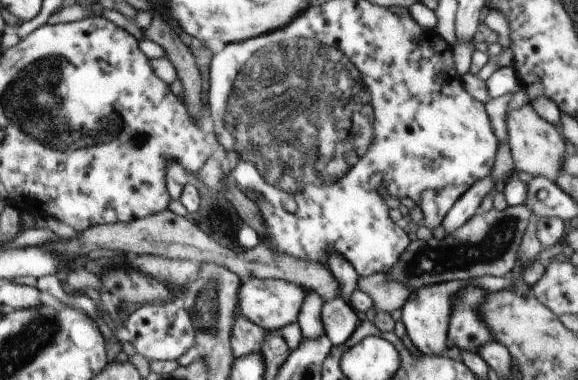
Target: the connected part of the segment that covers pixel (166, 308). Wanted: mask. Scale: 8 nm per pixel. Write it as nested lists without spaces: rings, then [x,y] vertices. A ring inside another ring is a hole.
[[[177,302],[152,303],[137,309],[126,322],[123,336],[130,341],[136,352],[149,362],[176,361],[181,354],[196,344],[189,315]]]

